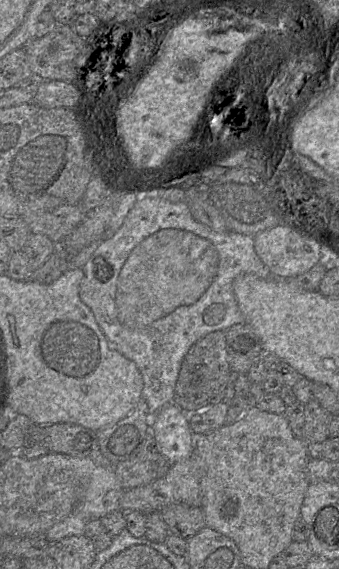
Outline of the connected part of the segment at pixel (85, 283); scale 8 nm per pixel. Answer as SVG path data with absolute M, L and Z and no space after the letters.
M140 197L125 217L118 231L113 235L104 237L90 258L96 258L94 264L101 263L103 266L108 267L105 267L105 269L96 267L96 270L91 271L89 265L84 265L82 268L84 277L80 283L79 297L82 302L91 309L100 329L111 345L136 364L143 378L142 398L146 400L149 414L152 417L163 407L173 403L174 390L180 368L190 347L211 332L225 331L233 325L245 322L245 318L239 309L233 291L235 279L244 274L251 274L262 279L273 277L269 269L255 252L253 236L232 231L224 233L215 232L193 218L187 202L172 203L161 198Z

